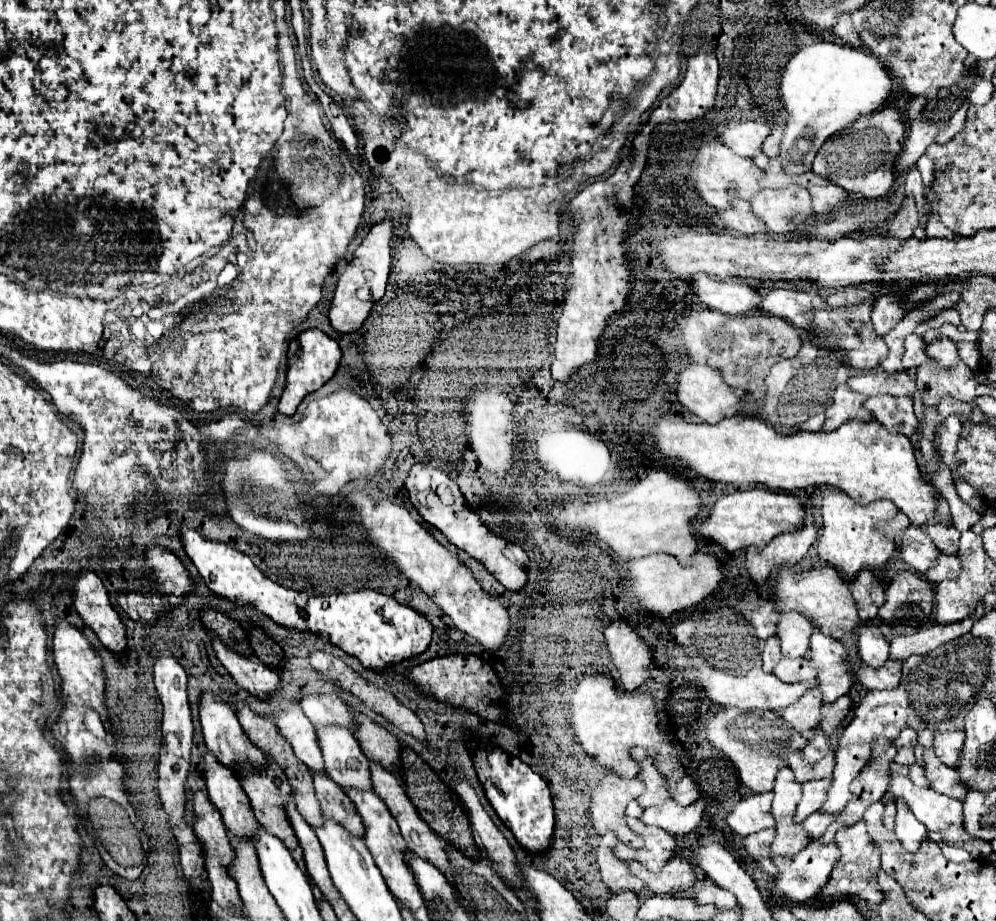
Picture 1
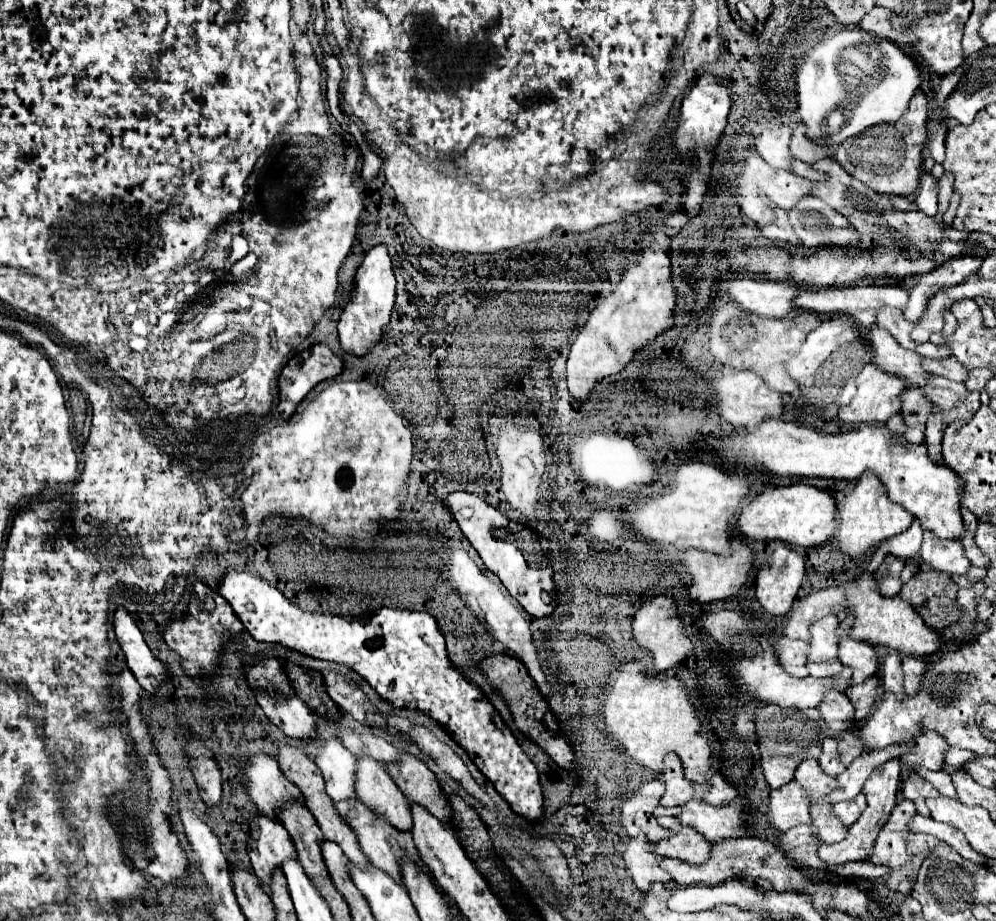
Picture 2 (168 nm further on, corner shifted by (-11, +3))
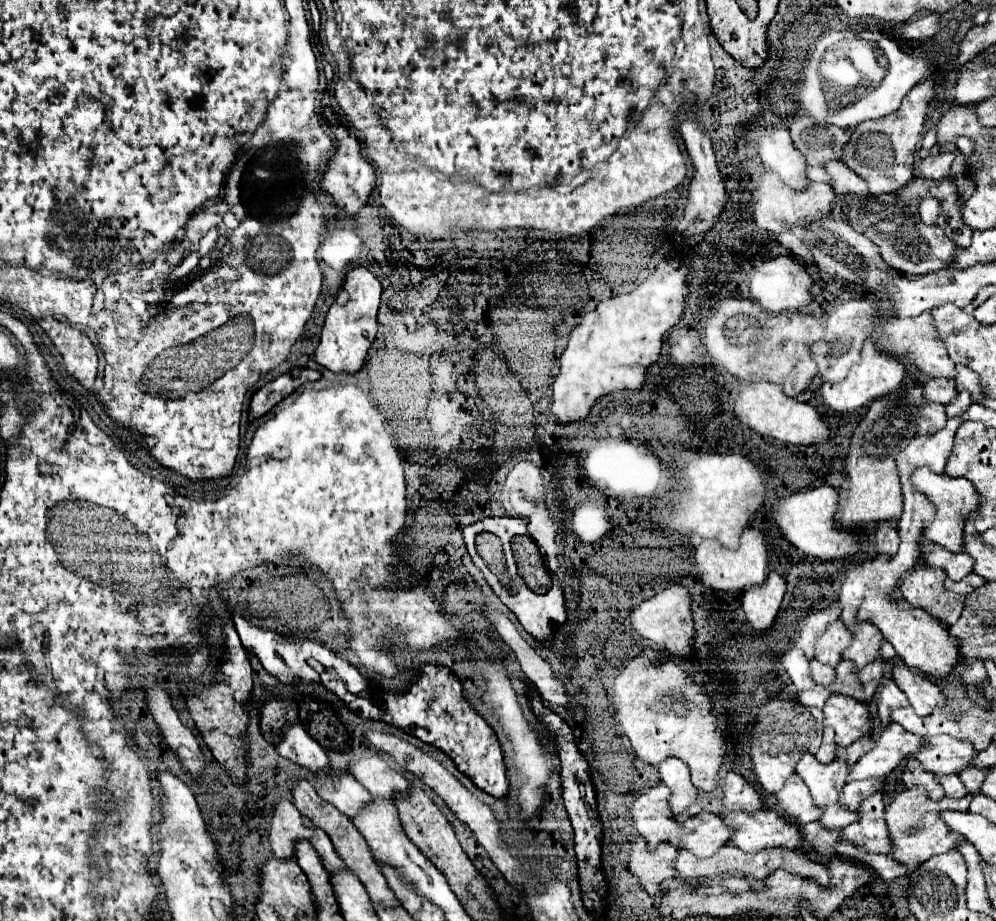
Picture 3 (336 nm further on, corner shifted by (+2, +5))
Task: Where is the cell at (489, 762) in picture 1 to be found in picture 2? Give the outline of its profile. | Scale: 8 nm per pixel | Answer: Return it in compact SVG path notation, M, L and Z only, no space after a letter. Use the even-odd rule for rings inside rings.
M229 571L221 581L219 593L229 601L255 641L283 645L285 649L299 651L313 659L347 665L359 673L381 699L393 703L395 709L417 709L439 721L517 815L531 821L543 817L543 791L533 761L523 753L483 691L451 665L445 639L429 613L387 607L379 609L375 617L363 619L307 613L287 601L283 593L267 581L241 571Z

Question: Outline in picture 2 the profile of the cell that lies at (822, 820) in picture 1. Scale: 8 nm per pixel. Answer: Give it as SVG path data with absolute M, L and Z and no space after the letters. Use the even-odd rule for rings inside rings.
M859 793L855 801L835 803L833 809L835 809L835 815L837 815L841 821L845 821L845 825L849 827L849 825L853 825L853 823L859 819L859 815L863 813L863 809L865 809L865 795Z

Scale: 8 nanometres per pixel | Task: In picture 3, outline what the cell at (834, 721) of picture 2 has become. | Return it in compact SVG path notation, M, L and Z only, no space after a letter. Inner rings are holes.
M830 695L824 705L824 727L836 731L836 745L848 747L852 739L858 739L872 731L872 719L868 705L846 695Z

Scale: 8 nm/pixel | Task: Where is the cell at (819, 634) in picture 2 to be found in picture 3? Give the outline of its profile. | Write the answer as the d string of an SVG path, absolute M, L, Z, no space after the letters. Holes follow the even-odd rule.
M834 621L832 625L826 627L826 631L818 637L816 641L816 653L814 659L826 665L836 667L840 663L840 655L842 651L848 647L848 643L852 641L850 631L842 625L842 621Z

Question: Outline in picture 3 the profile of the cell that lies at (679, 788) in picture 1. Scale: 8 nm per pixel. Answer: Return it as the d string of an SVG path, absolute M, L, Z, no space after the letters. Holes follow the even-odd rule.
M728 773L722 783L722 805L730 811L742 809L742 811L758 811L762 807L760 795L748 785L744 777L738 773Z

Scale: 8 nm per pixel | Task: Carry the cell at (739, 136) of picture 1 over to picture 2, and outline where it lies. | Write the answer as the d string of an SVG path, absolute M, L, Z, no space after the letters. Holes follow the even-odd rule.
M767 129L763 135L755 137L755 147L757 153L773 167L791 171L791 151L789 151L789 141L791 141L791 131L783 129Z

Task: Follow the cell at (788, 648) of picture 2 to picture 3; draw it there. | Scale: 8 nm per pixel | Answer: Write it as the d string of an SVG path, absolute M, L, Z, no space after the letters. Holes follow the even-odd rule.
M788 649L782 657L780 657L786 673L790 675L792 683L798 687L798 689L812 689L814 687L814 681L810 677L810 671L808 671L808 659L804 655L802 649Z

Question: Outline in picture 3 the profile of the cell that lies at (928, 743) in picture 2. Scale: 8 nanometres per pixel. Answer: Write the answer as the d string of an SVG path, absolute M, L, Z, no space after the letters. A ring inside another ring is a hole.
M926 735L926 747L912 753L930 773L960 773L976 755L972 743L954 739L950 735Z

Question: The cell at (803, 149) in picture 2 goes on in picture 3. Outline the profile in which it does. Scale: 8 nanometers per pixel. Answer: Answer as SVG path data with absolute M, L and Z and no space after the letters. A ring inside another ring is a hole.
M802 117L796 119L790 127L794 147L806 157L808 165L820 165L820 167L828 159L840 159L842 143L846 143L850 139L850 133L852 133L850 129L804 123ZM834 143L836 143L836 147L834 147Z

